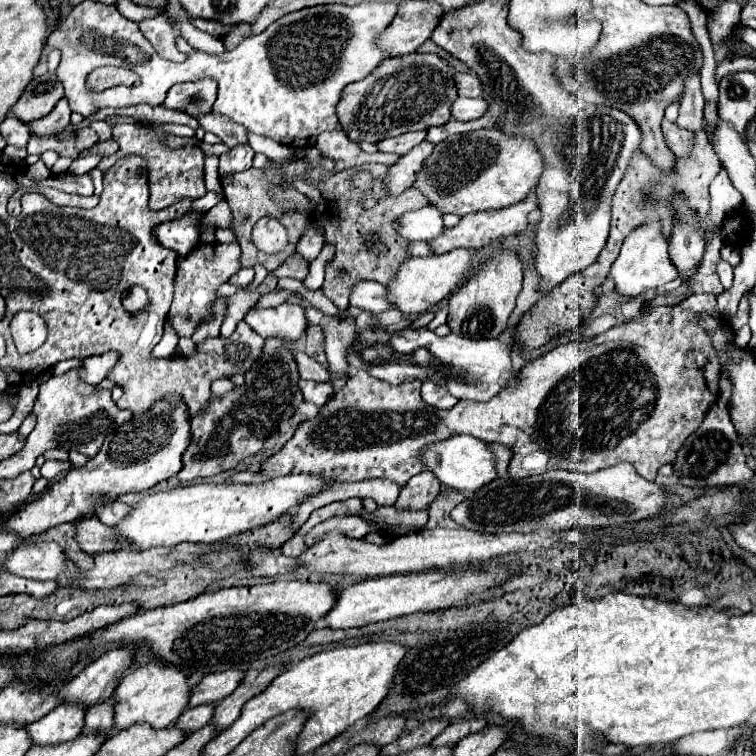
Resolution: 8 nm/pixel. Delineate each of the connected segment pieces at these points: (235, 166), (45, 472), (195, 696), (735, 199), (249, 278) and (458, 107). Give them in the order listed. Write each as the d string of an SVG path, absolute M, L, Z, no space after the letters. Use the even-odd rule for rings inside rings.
M235 146L229 152L221 154L219 158L219 174L229 174L229 172L241 172L251 168L255 152L251 150L251 146Z
M45 460L45 464L41 466L41 476L45 476L47 480L51 480L51 478L55 478L59 472L63 472L63 470L69 470L73 464L69 462L69 460L65 460L65 462L59 462L59 460Z
M225 670L225 672L215 672L215 674L205 676L203 682L195 686L189 700L189 708L223 700L239 686L243 676L245 676L245 670Z
M725 168L711 182L711 218L723 220L729 214L735 214L741 206L741 194L729 184L729 176L725 176Z
M243 268L241 272L237 272L237 274L231 276L229 284L241 288L241 286L249 286L253 282L253 278L255 278L255 270L253 268Z
M457 98L451 106L451 116L457 120L475 120L485 114L485 100L483 98Z

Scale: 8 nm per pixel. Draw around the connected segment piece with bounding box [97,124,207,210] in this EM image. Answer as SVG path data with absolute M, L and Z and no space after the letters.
M115 124L113 126L113 138L121 144L119 152L104 156L97 168L106 171L112 168L118 160L137 154L145 158L147 162L147 174L149 174L149 204L151 210L161 210L173 204L181 198L201 198L205 190L205 176L203 176L203 150L199 146L183 146L183 148L169 148L161 142L165 134L155 132L149 128L133 126L133 124Z

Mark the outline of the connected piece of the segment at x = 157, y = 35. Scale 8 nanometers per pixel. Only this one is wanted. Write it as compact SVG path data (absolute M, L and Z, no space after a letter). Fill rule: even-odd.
M155 16L155 18L141 20L139 30L153 44L153 48L157 50L157 54L161 58L171 60L171 62L185 62L187 60L187 56L181 54L175 46L177 30L173 28L173 24L169 22L167 16Z

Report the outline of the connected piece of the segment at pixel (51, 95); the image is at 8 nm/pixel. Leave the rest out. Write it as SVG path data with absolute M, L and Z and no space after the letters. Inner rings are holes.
M35 72L11 112L17 114L25 124L29 124L47 116L63 96L63 84L57 80L55 74Z

